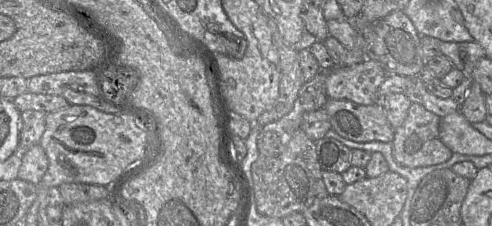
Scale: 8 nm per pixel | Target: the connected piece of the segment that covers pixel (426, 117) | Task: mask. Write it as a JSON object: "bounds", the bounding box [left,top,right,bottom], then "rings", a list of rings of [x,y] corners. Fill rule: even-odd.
{"bounds":[393,103,453,168],"rings":[[[412,103],[404,123],[395,130],[393,156],[408,168],[429,167],[449,160],[453,152],[439,136],[441,118]]]}

